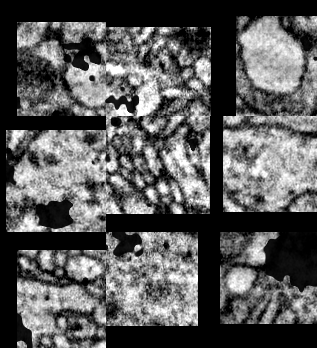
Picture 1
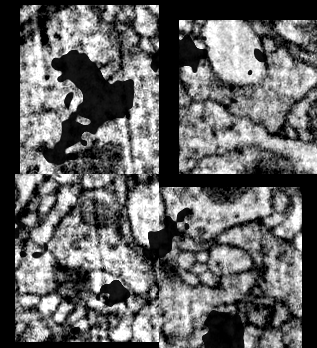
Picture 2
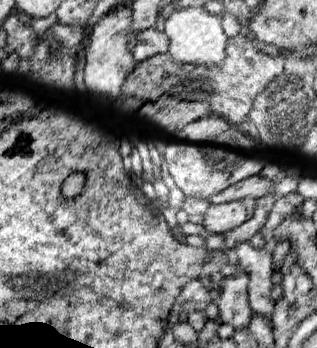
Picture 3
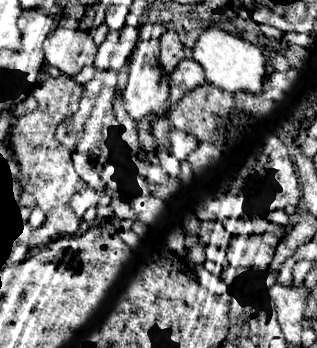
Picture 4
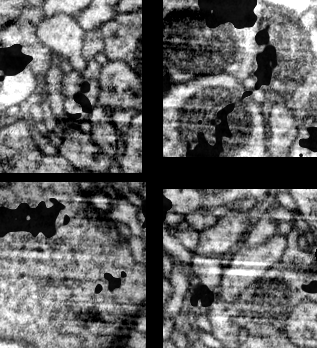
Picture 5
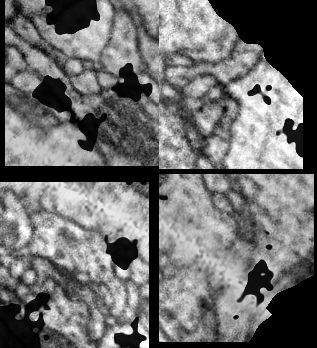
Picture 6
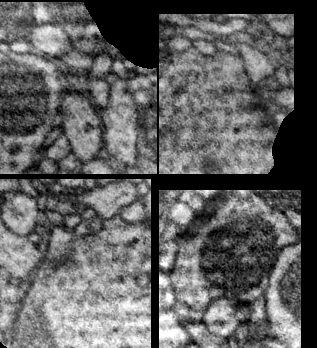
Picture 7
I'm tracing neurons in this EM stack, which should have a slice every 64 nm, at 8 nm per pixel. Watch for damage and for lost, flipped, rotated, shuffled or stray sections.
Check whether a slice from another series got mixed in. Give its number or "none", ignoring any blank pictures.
6

